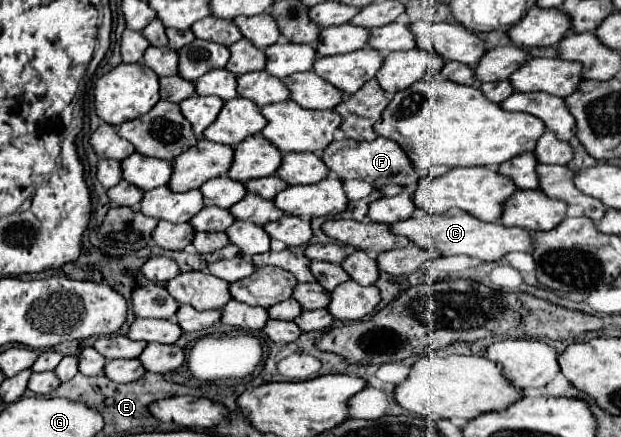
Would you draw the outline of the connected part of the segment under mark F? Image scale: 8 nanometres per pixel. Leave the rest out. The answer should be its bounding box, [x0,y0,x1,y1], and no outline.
[321,138,419,188]

